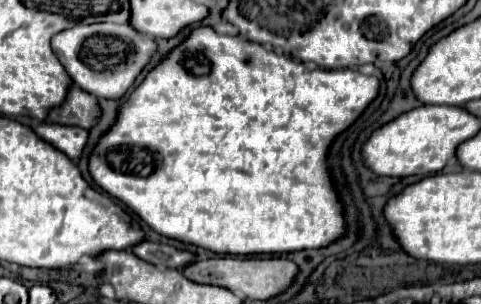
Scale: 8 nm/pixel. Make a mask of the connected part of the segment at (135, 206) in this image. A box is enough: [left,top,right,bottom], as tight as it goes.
[88,26,378,254]

